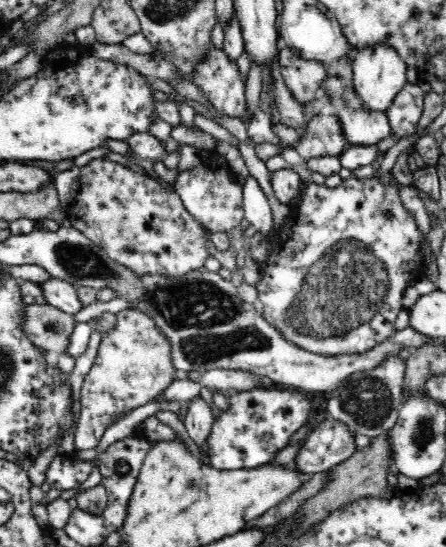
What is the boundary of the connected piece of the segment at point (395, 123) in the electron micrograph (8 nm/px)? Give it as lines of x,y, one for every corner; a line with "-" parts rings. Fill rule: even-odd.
406,84
394,96
385,114
390,123
390,135
398,141
417,132
423,114
425,95
415,84

